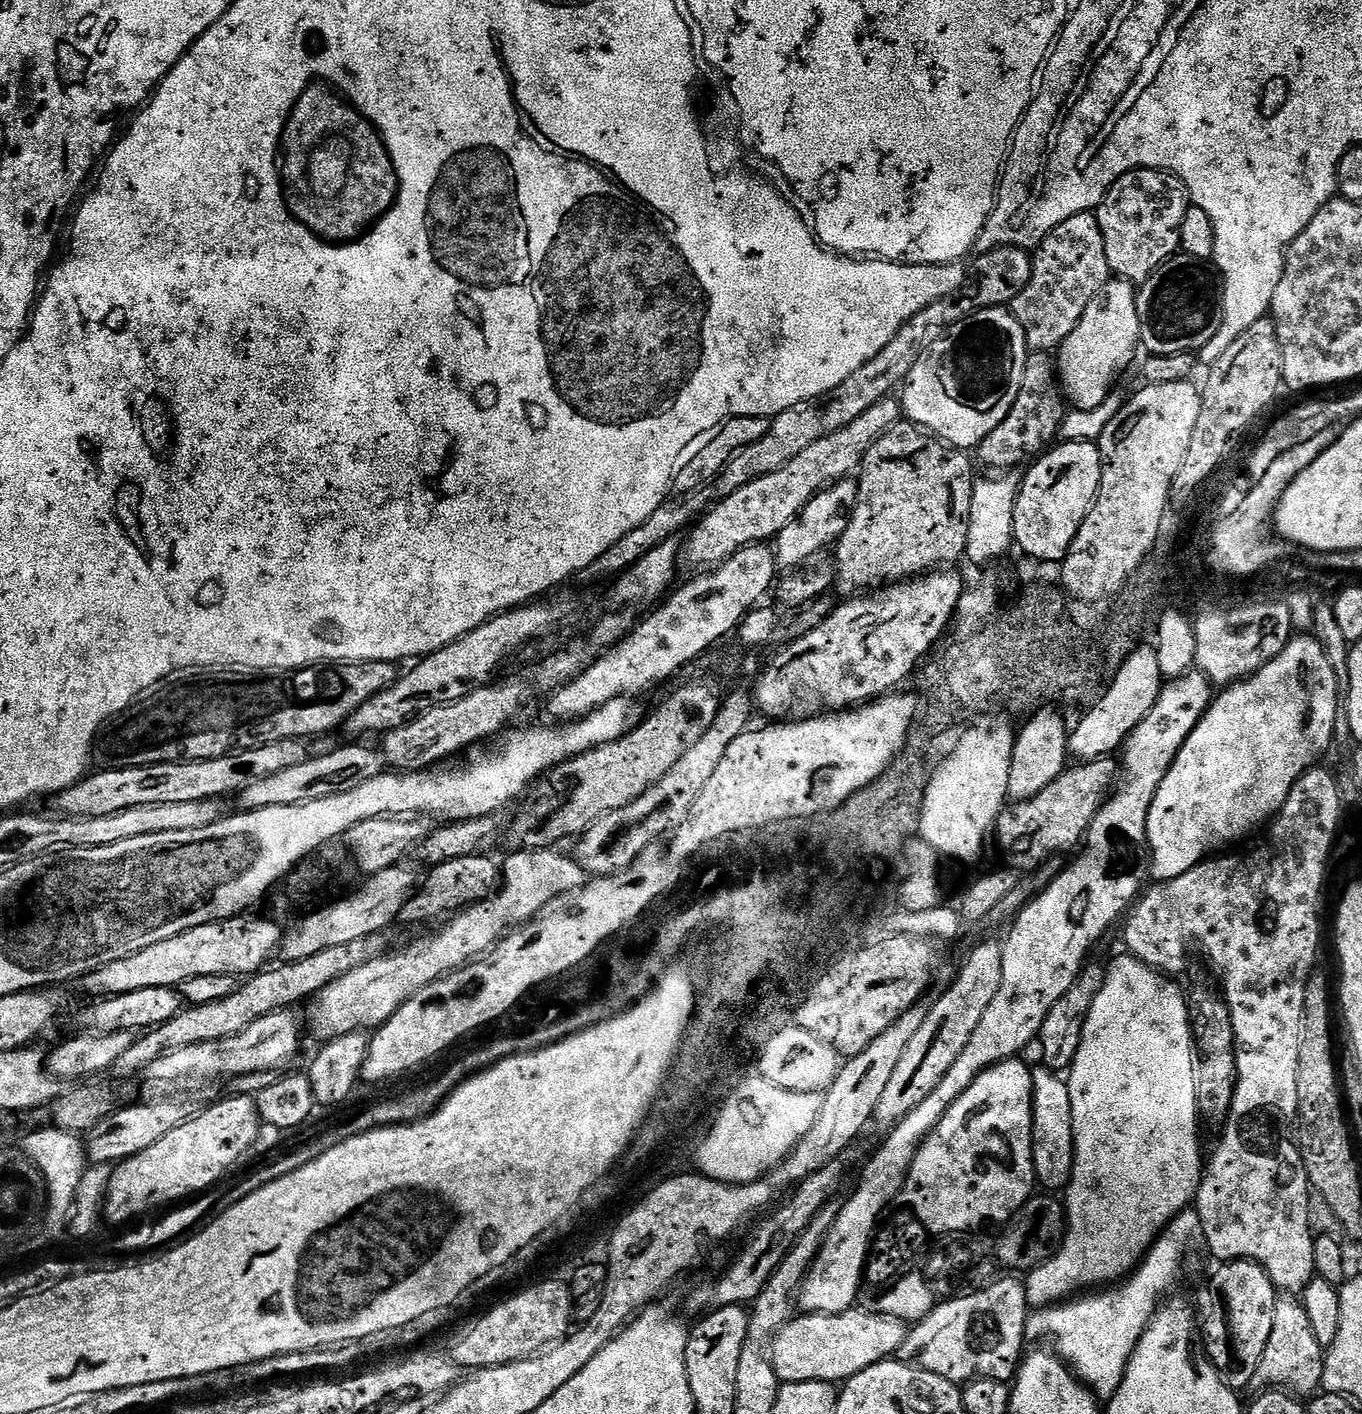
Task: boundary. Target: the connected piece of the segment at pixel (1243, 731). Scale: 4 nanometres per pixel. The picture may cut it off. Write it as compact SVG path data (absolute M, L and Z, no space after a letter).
M1296 634L1289 640L1288 645L1282 649L1278 655L1262 665L1262 667L1246 680L1238 680L1234 684L1229 684L1223 689L1224 692L1215 697L1208 709L1205 710L1204 716L1194 726L1194 730L1186 738L1182 750L1174 758L1166 778L1158 786L1154 794L1154 802L1150 806L1148 815L1148 851L1150 853L1150 876L1153 881L1173 880L1186 870L1201 864L1203 860L1209 859L1210 854L1219 853L1227 844L1232 844L1235 840L1243 838L1247 832L1252 832L1260 823L1271 821L1288 800L1290 790L1300 780L1301 774L1307 772L1309 768L1315 768L1321 763L1320 760L1328 752L1328 747L1334 744L1335 734L1335 714L1342 704L1342 693L1338 688L1334 669L1330 666L1330 661L1326 656L1326 650L1323 649L1319 641L1312 634Z

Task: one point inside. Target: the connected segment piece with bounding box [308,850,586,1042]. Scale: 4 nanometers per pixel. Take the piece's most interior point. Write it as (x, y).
(366, 997)

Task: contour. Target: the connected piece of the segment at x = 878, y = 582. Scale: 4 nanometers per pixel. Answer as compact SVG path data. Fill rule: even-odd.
M901 422L890 426L870 446L858 469L858 502L850 513L846 530L834 545L834 563L839 583L848 588L876 590L893 582L915 578L941 566L952 566L968 550L972 460L967 451L954 448L919 424Z

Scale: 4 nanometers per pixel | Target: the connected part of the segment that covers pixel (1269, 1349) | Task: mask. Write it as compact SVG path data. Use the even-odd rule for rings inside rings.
M1281 1295L1274 1306L1270 1342L1266 1342L1262 1362L1258 1362L1258 1370L1254 1370L1251 1387L1256 1390L1287 1390L1300 1398L1311 1397L1322 1385L1325 1351L1314 1338L1303 1303L1295 1295Z

